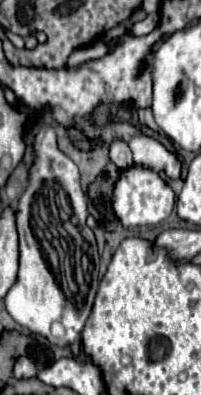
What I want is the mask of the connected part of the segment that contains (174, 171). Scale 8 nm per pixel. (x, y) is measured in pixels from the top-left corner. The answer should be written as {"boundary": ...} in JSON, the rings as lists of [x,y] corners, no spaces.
{"boundary":[[[138,135],[138,137],[132,137],[128,141],[128,145],[132,149],[136,165],[154,169],[158,173],[166,173],[168,179],[180,177],[182,165],[178,161],[178,157],[174,153],[170,153],[158,139],[146,137],[146,135]]]}

